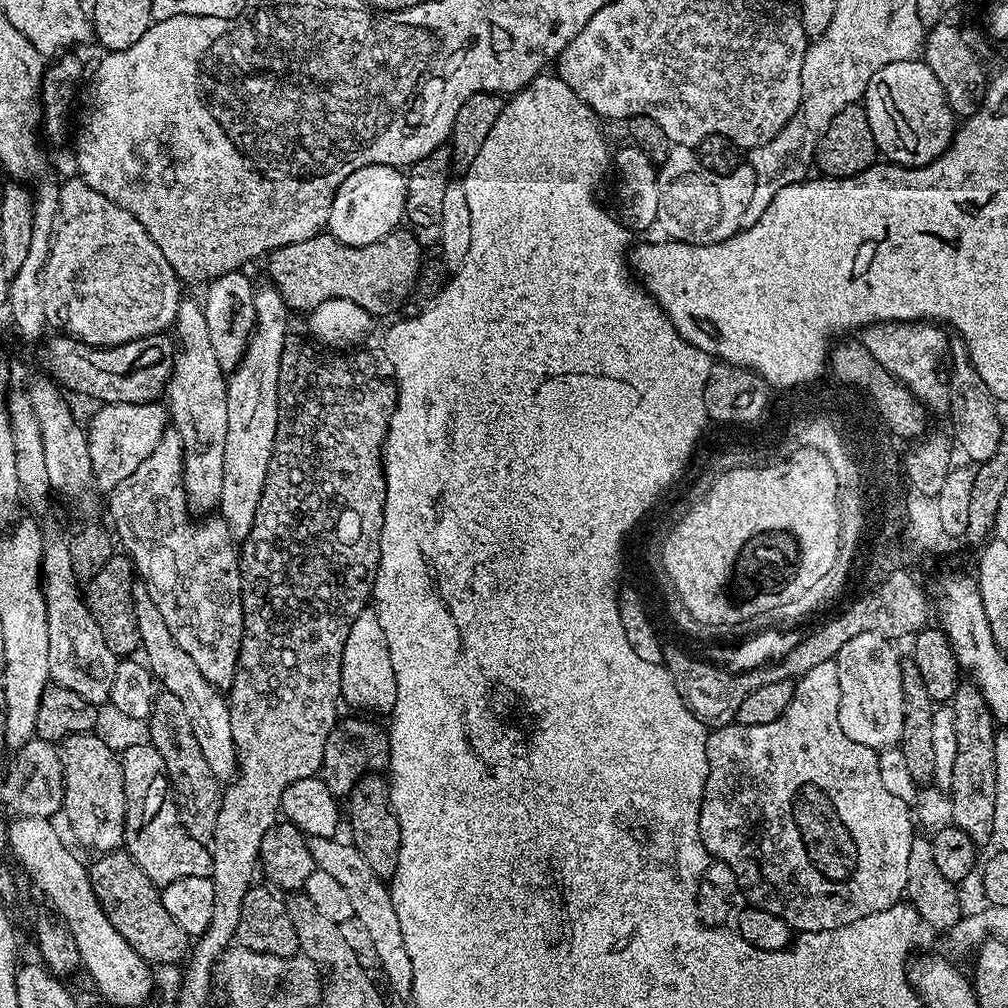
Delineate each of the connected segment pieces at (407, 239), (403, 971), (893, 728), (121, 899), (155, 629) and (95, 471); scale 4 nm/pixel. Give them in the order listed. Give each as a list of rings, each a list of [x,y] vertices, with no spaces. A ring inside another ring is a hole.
[[[412,230],[404,231],[394,231],[386,238],[373,244],[364,244],[360,248],[352,248],[348,244],[343,244],[331,234],[321,234],[314,238],[306,238],[306,242],[294,242],[290,246],[275,248],[266,260],[268,276],[272,279],[269,280],[271,287],[278,290],[278,294],[284,299],[284,305],[293,313],[307,314],[312,309],[322,306],[322,302],[334,298],[346,298],[362,306],[362,310],[366,310],[374,318],[380,318],[407,301],[422,271],[420,244],[416,241],[417,233]]]
[[[311,836],[307,839],[308,849],[318,868],[331,874],[346,889],[350,895],[350,906],[356,911],[355,923],[364,927],[368,940],[372,943],[372,952],[388,979],[388,984],[404,998],[411,997],[412,983],[414,982],[414,968],[410,962],[410,954],[406,954],[406,942],[402,938],[402,926],[398,923],[398,914],[394,914],[394,902],[391,889],[381,880],[366,860],[362,858],[355,845],[342,846],[331,837]]]
[[[858,634],[834,657],[840,687],[840,725],[854,742],[883,750],[904,739],[902,656],[897,645],[882,634]]]
[[[126,850],[105,852],[95,859],[90,864],[92,889],[118,934],[122,934],[128,945],[149,965],[183,961],[190,952],[190,938],[182,926],[178,926],[178,922],[166,914],[166,906],[162,906],[160,901],[161,889],[152,884],[150,878],[146,878],[144,871],[132,861],[132,856]]]
[[[143,586],[133,587],[132,602],[136,615],[136,629],[140,635],[140,648],[142,653],[144,652],[143,659],[147,667],[165,691],[181,699],[191,729],[194,731],[194,738],[197,739],[210,770],[219,780],[231,779],[237,771],[238,761],[236,747],[233,746],[233,735],[230,733],[230,714],[225,697],[219,689],[213,687],[198,666],[191,661],[190,656],[174,642],[174,638],[166,630],[166,624],[162,622],[162,614],[158,614],[158,608],[154,606],[150,594]]]
[[[152,401],[148,404],[120,403],[105,404],[98,408],[86,433],[90,452],[92,479],[96,485],[111,492],[118,487],[149,457],[150,450],[158,444],[158,440],[170,422],[167,407]]]

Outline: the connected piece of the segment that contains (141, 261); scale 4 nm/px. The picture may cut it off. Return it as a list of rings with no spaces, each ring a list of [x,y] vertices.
[[[82,178],[63,181],[60,190],[60,219],[52,249],[48,255],[46,280],[49,285],[60,284],[60,300],[64,303],[64,324],[67,335],[74,336],[93,348],[113,348],[138,338],[159,336],[175,325],[182,299],[182,281],[166,262],[162,250],[146,234],[142,222],[122,206],[110,202]]]

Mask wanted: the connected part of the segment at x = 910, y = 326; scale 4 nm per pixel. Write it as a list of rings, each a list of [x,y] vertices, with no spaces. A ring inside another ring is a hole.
[[[885,322],[882,324],[869,324],[862,332],[862,343],[865,350],[871,354],[875,360],[881,363],[888,371],[889,376],[905,384],[918,398],[918,402],[928,409],[929,413],[947,413],[952,407],[952,390],[948,385],[950,375],[950,360],[946,355],[949,347],[949,337],[944,337],[945,329],[932,322]]]

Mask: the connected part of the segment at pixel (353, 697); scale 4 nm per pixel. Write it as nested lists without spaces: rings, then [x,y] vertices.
[[[363,610],[354,618],[346,646],[342,650],[340,671],[340,695],[343,703],[365,708],[368,712],[391,713],[398,686],[394,682],[394,662],[390,662],[390,650],[386,646],[386,634],[378,624],[375,611]]]

